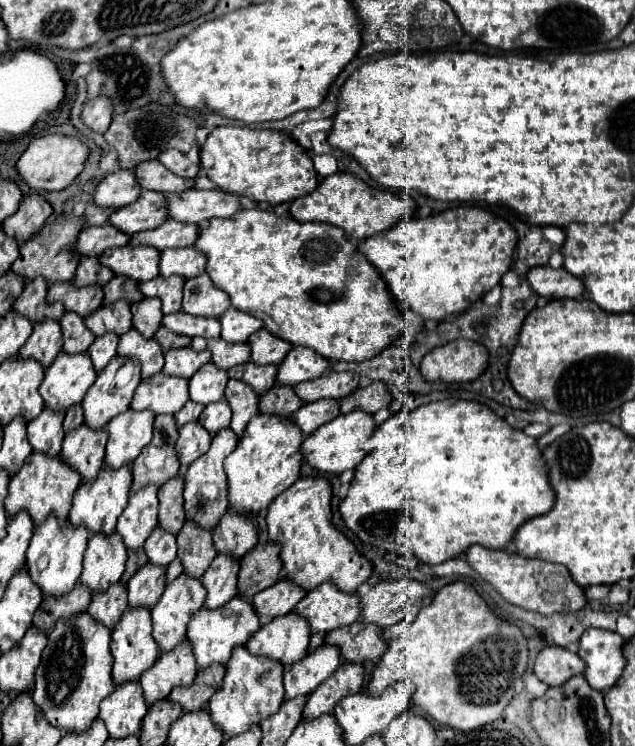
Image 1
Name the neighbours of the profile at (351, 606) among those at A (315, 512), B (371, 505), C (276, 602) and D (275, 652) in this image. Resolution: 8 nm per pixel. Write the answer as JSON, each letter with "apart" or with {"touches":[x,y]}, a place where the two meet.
{"A":{"touches":[335,584]},"B":"apart","C":{"touches":[300,600]},"D":{"touches":[304,619]}}

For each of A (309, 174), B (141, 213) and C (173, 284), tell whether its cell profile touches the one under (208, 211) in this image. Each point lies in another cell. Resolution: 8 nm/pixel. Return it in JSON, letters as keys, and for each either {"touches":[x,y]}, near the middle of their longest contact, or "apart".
{"A":{"touches":[229,191]},"B":{"touches":[167,205]},"C":"apart"}

